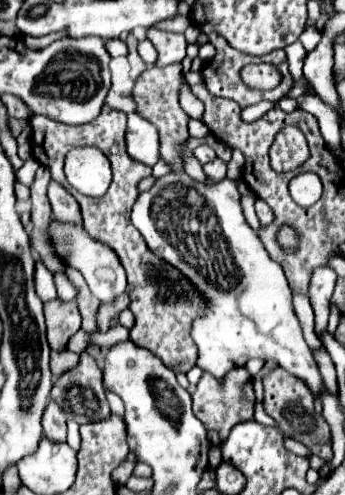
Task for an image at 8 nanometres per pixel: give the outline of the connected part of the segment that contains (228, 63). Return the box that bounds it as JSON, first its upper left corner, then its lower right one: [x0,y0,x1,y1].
[202,34,294,108]

